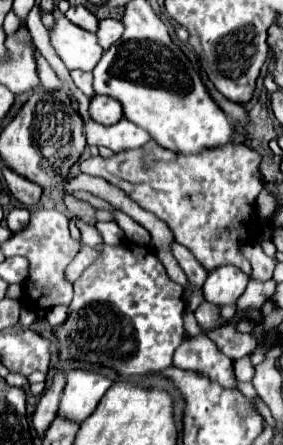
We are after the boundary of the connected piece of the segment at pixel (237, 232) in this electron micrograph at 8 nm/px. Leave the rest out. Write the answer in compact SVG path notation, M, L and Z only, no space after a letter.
M149 142L147 146L139 150L129 150L121 154L113 154L111 158L87 158L79 164L81 172L99 176L107 180L109 184L121 188L133 202L137 202L143 210L153 212L157 218L161 218L173 232L175 240L183 246L187 246L193 256L205 266L205 270L215 270L223 264L233 264L241 268L245 274L251 272L249 260L243 256L243 246L253 242L255 228L257 228L257 210L255 200L257 194L263 188L263 174L259 170L261 156L249 146L219 146L213 150L205 150L201 154L193 156L179 156L171 150L161 148L155 142Z

